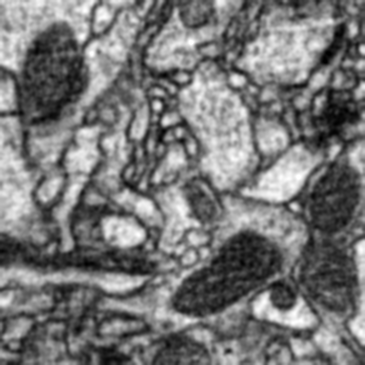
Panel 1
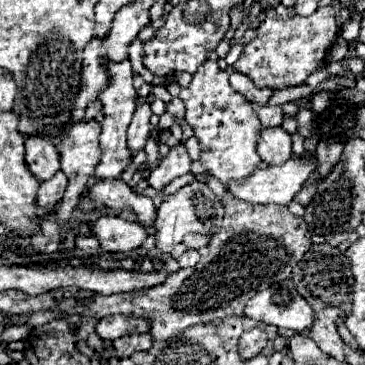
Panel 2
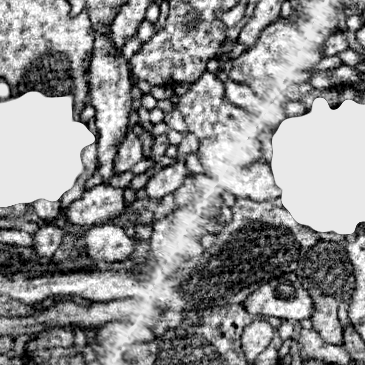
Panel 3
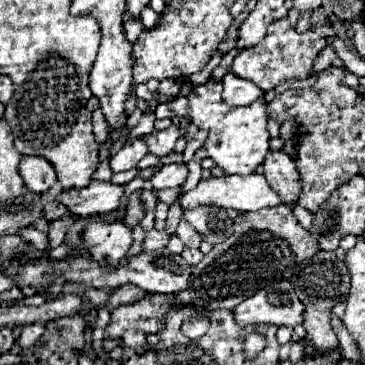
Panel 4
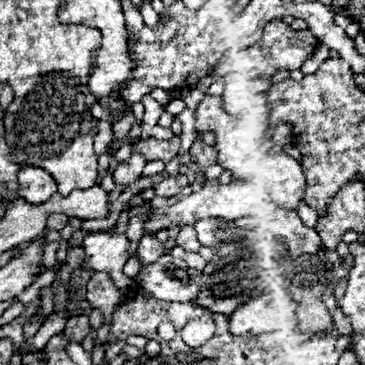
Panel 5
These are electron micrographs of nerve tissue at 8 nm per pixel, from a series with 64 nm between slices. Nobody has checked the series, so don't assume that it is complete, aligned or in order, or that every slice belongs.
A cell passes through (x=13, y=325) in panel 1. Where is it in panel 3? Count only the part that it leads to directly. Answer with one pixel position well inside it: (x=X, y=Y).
(x=2, y=345)

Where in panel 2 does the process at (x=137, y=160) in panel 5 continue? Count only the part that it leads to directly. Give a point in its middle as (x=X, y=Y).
(x=138, y=133)

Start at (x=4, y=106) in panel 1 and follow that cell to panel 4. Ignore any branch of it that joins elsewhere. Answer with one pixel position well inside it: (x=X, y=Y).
(x=2, y=85)

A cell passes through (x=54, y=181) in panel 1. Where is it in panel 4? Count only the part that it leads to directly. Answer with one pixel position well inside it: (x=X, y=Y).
(x=53, y=209)

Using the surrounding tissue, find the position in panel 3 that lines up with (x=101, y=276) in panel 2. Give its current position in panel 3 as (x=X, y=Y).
(x=97, y=283)

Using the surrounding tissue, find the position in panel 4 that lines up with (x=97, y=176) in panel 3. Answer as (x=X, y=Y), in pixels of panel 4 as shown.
(x=101, y=169)

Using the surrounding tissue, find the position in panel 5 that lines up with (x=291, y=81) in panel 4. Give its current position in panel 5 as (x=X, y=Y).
(x=289, y=74)

